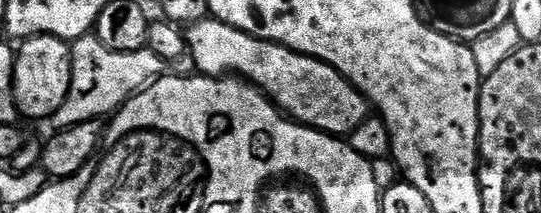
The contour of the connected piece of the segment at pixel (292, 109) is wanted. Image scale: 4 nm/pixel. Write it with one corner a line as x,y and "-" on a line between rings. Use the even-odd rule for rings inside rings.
211,17
191,24
187,28
186,38
190,48
190,59
192,55
193,61
196,62
195,70
199,74
209,77
239,77
263,91
289,119
302,123
305,127
313,127
315,131
325,131
328,135
347,137
354,129
358,129
358,125
362,125
364,119
369,118
370,104
363,93
349,79
342,77
338,69
323,63
320,59
303,55
294,49
283,47
280,43
271,43
247,35
245,31
226,25
221,19

